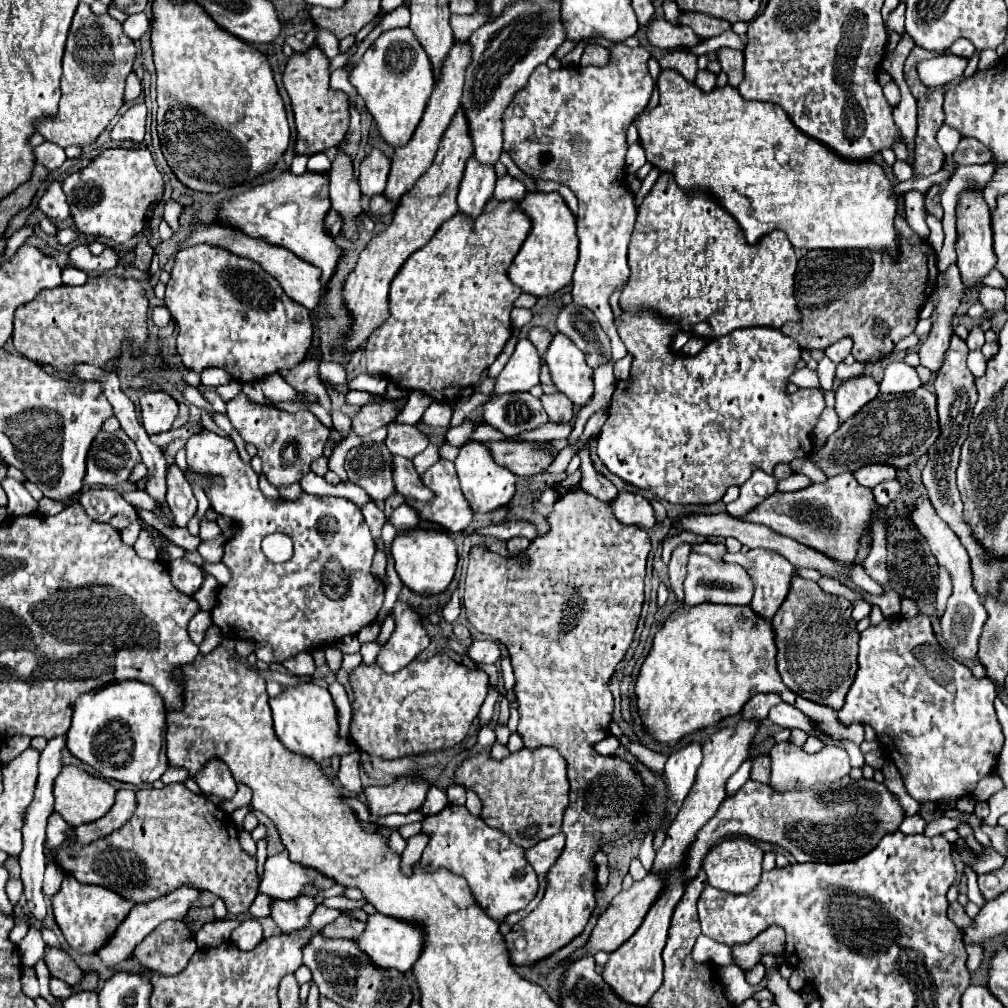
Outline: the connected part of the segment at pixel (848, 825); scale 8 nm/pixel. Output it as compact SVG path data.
M748 758L736 770L736 774L730 776L726 784L728 798L720 804L716 816L698 832L696 842L690 846L690 852L686 856L688 880L702 866L706 852L726 834L744 834L756 840L776 844L788 850L796 862L832 864L832 862L856 860L866 852L874 850L878 840L886 832L896 832L900 822L904 820L904 808L900 806L898 796L892 794L884 784L878 784L874 780L866 780L866 778L852 780L850 776L844 776L834 784L820 784L818 788L814 786L808 790L776 794L768 784L762 784L758 780L748 780L750 768L752 768L752 758Z

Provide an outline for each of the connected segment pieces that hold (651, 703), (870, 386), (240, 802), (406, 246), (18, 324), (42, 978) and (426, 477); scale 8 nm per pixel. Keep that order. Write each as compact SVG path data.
M698 604L698 608L678 608L654 636L652 650L636 682L638 710L646 730L668 746L674 746L682 736L698 728L714 726L720 718L740 712L756 692L782 694L784 702L816 720L822 730L836 740L848 738L856 744L864 740L862 724L842 726L838 724L838 712L834 712L834 708L822 708L822 704L814 704L782 684L776 670L774 628L750 606L730 608L730 604Z
M856 376L844 380L836 390L836 412L840 424L854 416L864 404L868 404L878 394L878 382L870 376Z
M236 784L238 786L238 790L236 790L236 796L232 798L232 800L228 800L228 802L224 802L222 804L222 808L230 814L232 810L236 810L236 808L242 808L242 806L248 806L250 804L250 800L252 800L252 792L250 792L250 788L246 788L244 784Z
M460 108L454 114L448 130L444 132L444 138L438 146L430 170L402 196L394 212L392 224L382 234L378 234L368 242L368 246L362 250L356 262L356 268L346 280L344 300L354 316L354 324L346 348L358 348L372 334L372 330L378 328L388 318L388 288L392 278L402 268L406 258L418 248L422 248L434 236L434 232L458 212L456 206L458 184L462 180L466 162L470 160L472 152L474 152L474 144L470 140L470 126L466 124L466 114Z
M114 274L90 276L82 286L58 286L40 292L30 304L16 310L12 342L18 354L38 364L52 364L56 370L72 374L72 364L86 362L104 366L120 352L126 336L138 338L144 348L148 328L148 298L140 282Z
M38 960L38 962L36 962L36 966L34 966L34 970L36 970L36 976L38 976L40 996L51 1006L54 1006L54 1004L56 1004L56 999L50 992L50 972L48 972L48 968L46 968L46 962L44 962L44 960Z
M438 460L420 478L434 492L434 500L426 506L414 504L414 502L408 502L408 504L416 508L422 518L440 524L448 532L464 530L472 522L474 512L462 496L456 470L454 470L454 462Z

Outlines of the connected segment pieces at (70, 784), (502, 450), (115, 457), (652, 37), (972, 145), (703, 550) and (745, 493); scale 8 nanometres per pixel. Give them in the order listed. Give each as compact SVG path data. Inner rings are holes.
M64 766L62 772L58 774L58 778L54 780L54 810L70 824L70 826L80 826L80 824L88 824L88 822L96 822L98 818L106 816L110 812L110 808L116 802L116 788L106 782L104 778L92 776L90 772L76 768L76 766Z
M486 442L494 460L508 468L516 476L538 476L544 474L546 468L554 462L550 456L542 456L534 442Z
M124 430L112 434L100 432L88 452L84 484L88 486L116 486L126 482L142 456L132 438Z
M652 20L648 26L648 40L652 46L656 48L694 48L698 44L702 44L702 40L698 40L698 36L694 36L694 32L688 26L674 26L666 20Z
M962 138L956 152L954 152L954 160L962 166L966 166L966 164L986 164L986 162L990 162L990 158L992 158L990 150L974 138Z
M702 542L702 544L692 544L692 552L698 552L698 554L706 554L710 556L712 560L722 560L724 554L726 554L726 546L720 544L720 542Z
M758 470L752 472L750 480L746 480L746 484L742 484L742 492L740 498L726 504L726 512L730 512L732 516L740 516L746 514L748 510L752 510L754 506L758 506L762 500L766 500L770 494L776 492L776 478Z

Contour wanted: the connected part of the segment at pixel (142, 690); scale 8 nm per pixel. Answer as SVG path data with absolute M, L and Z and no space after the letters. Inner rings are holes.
M120 680L100 690L82 694L74 704L72 726L68 730L68 750L100 772L104 778L130 782L130 784L152 784L158 780L166 766L166 708L164 700L154 688L138 680ZM126 750L126 764L112 764L118 752Z

